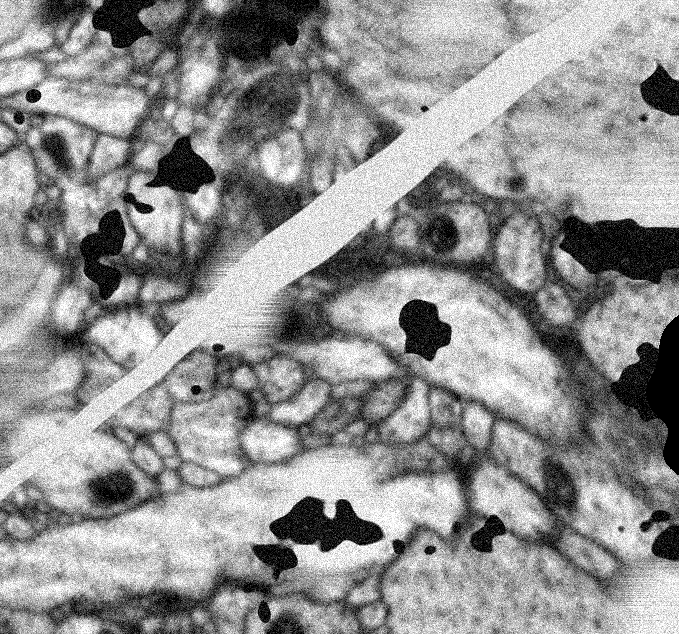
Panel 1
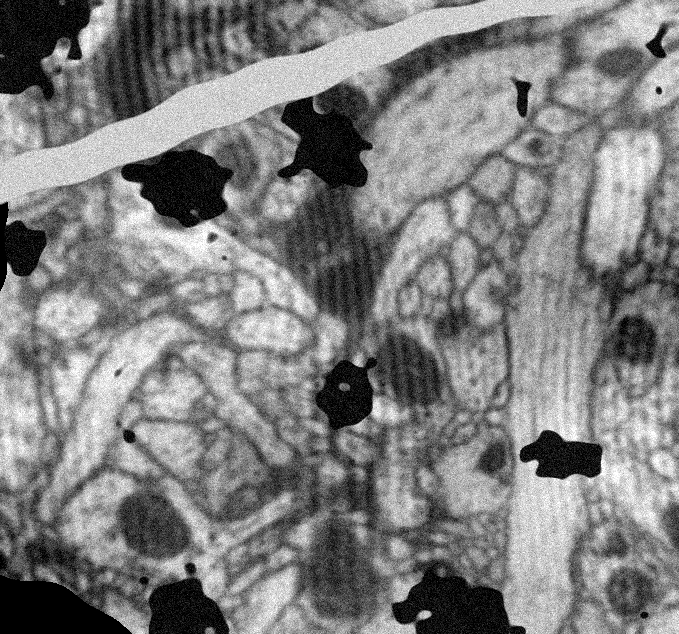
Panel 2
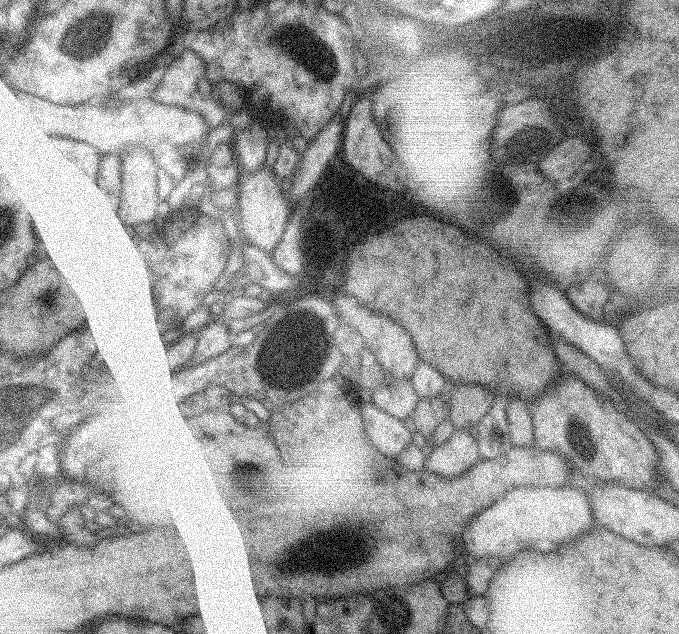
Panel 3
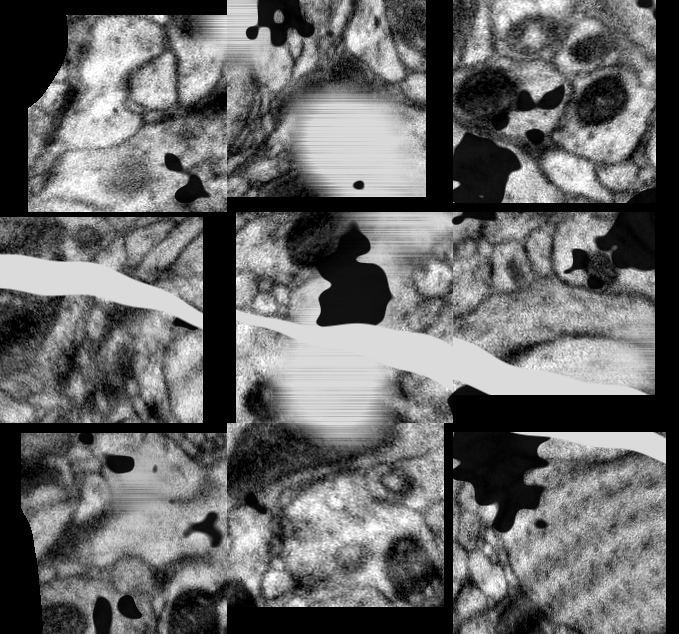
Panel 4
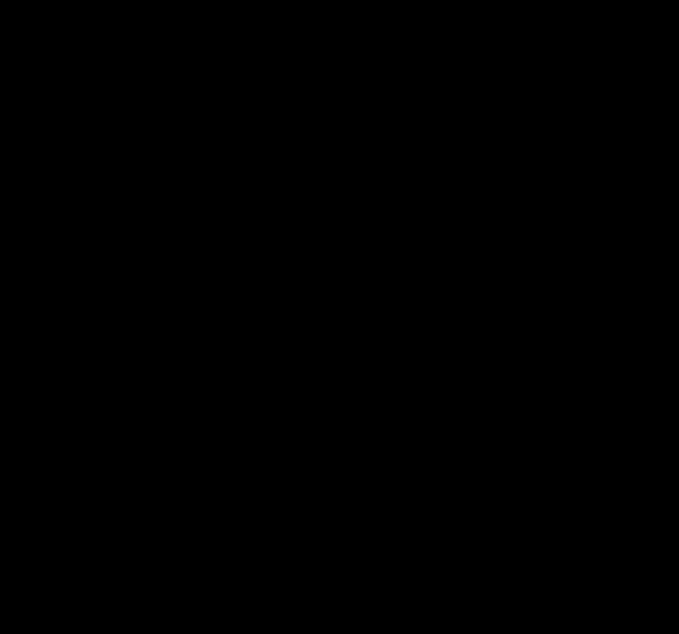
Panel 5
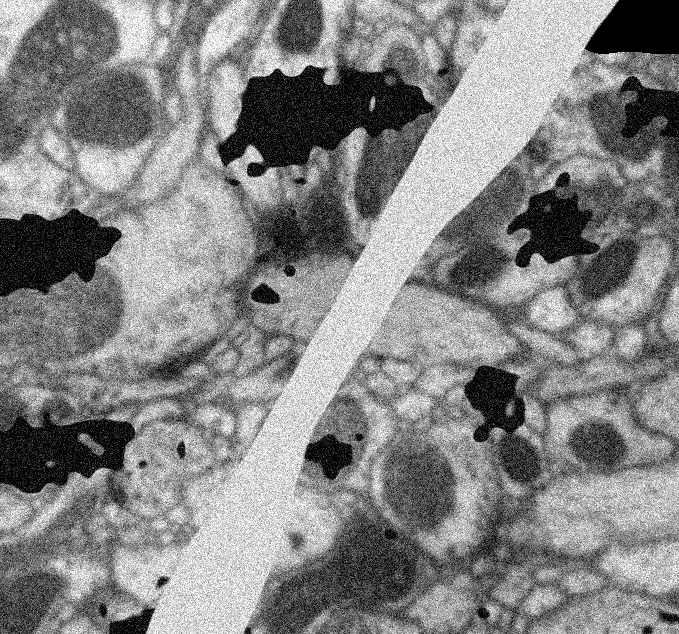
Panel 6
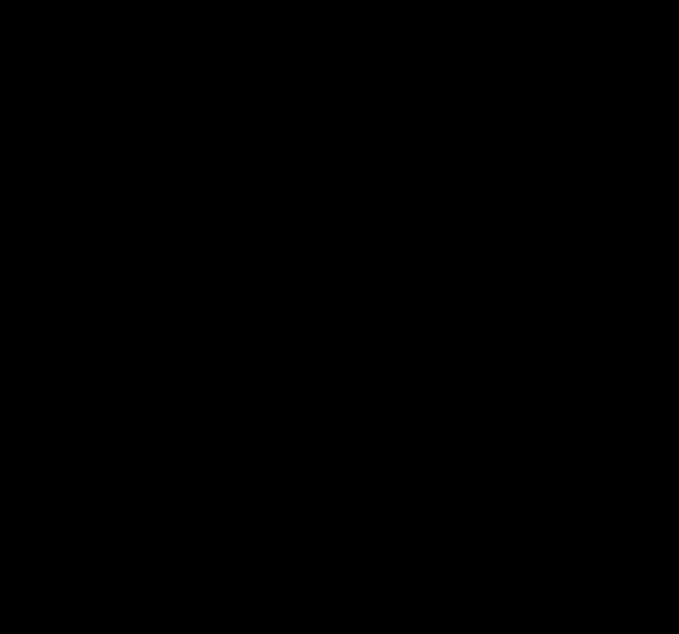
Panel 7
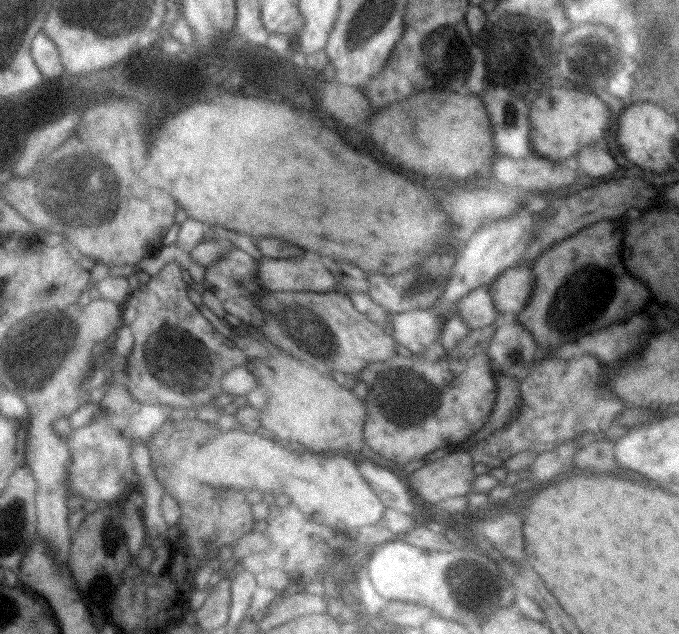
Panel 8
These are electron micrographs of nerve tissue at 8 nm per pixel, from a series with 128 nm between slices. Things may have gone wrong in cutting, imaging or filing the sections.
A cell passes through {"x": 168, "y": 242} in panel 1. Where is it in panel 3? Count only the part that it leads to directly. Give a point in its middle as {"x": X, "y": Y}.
{"x": 263, "y": 215}

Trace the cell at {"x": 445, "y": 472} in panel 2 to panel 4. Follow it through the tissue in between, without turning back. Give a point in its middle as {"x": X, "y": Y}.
{"x": 243, "y": 378}

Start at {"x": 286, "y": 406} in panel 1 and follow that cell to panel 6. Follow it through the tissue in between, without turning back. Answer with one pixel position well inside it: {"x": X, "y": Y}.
{"x": 437, "y": 379}

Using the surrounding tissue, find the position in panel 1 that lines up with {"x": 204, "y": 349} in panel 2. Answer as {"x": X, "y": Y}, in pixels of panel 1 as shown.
{"x": 108, "y": 151}

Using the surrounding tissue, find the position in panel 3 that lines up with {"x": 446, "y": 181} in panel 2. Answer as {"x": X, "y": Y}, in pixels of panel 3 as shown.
{"x": 445, "y": 361}

